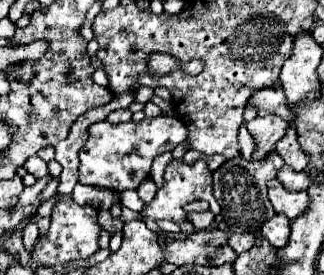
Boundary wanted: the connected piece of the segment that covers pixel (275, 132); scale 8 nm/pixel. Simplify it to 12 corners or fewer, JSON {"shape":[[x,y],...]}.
{"shape":[[281,116],[253,118],[245,126],[263,158],[291,122]]}

